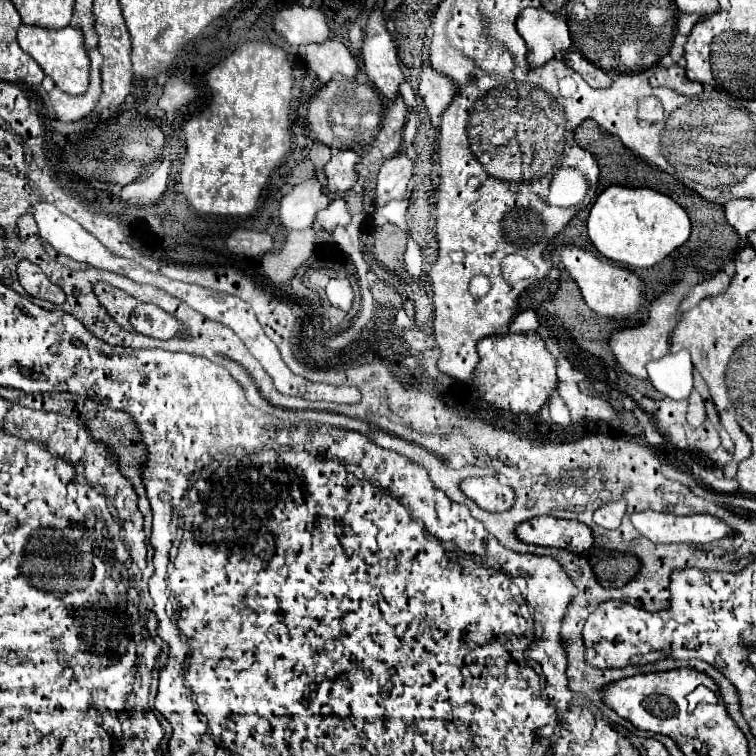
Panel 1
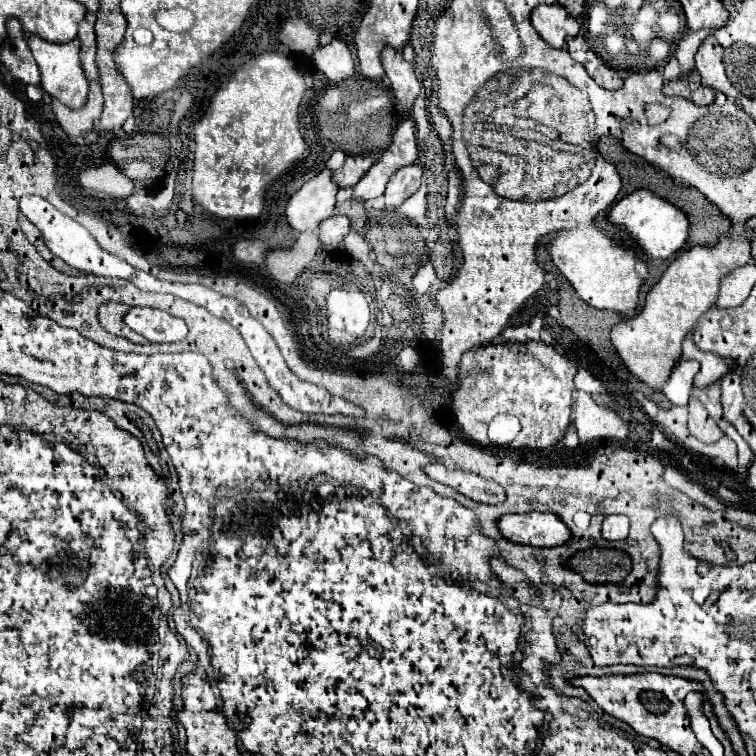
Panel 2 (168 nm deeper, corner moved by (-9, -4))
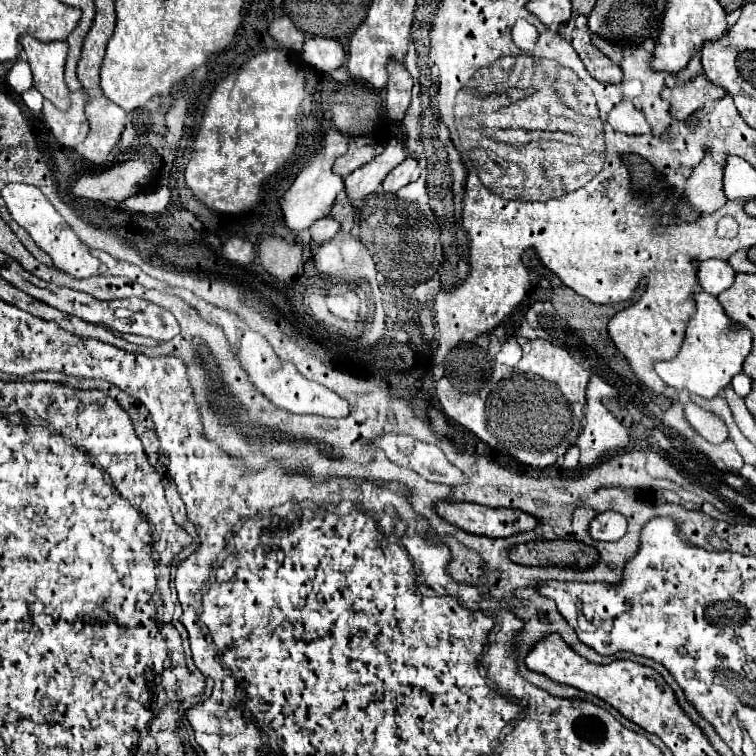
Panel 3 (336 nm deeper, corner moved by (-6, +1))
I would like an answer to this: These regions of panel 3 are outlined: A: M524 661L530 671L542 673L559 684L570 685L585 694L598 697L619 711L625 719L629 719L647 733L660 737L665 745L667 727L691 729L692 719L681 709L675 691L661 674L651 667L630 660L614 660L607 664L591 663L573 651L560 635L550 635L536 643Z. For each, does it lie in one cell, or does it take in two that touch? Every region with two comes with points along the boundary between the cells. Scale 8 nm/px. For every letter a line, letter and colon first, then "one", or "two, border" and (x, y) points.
A: one

